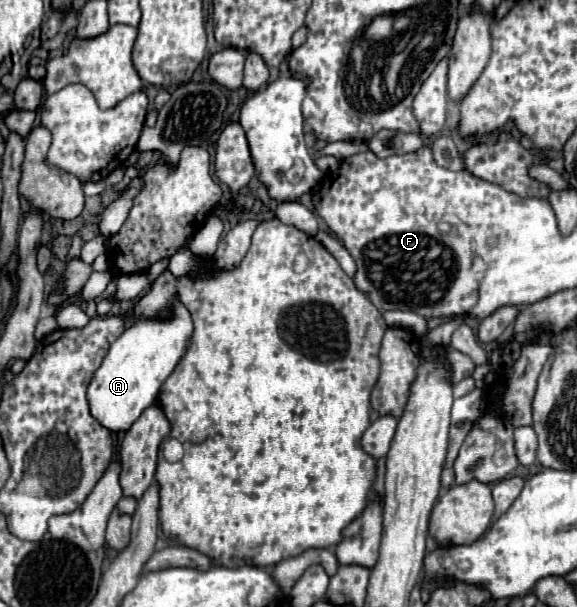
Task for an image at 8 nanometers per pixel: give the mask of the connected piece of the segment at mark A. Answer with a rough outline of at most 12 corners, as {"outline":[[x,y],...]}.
{"outline":[[142,318],[110,346],[90,382],[94,418],[128,430],[156,402],[194,326]]}

